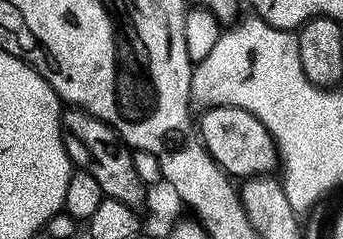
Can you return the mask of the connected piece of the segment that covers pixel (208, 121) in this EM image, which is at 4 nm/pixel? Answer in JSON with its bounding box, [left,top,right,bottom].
[197,106,274,178]

